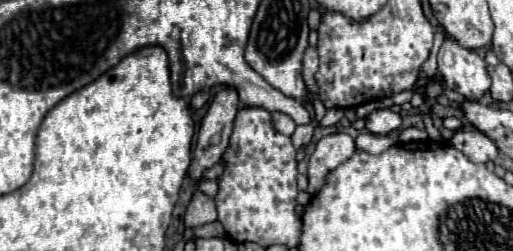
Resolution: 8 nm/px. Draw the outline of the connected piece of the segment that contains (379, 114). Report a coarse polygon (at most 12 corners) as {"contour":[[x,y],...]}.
{"contour":[[376,109],[366,129],[378,135],[396,131],[402,117],[390,109]]}

